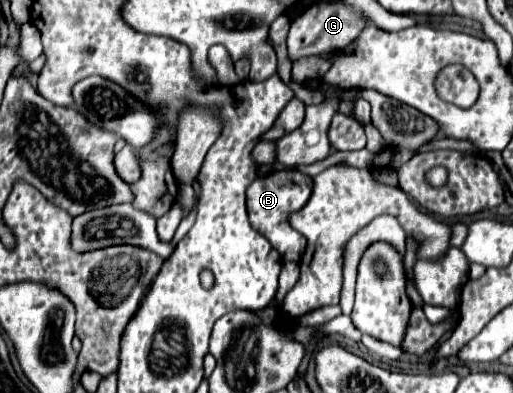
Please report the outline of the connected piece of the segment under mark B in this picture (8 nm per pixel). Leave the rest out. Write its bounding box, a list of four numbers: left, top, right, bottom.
[247,169,313,261]

